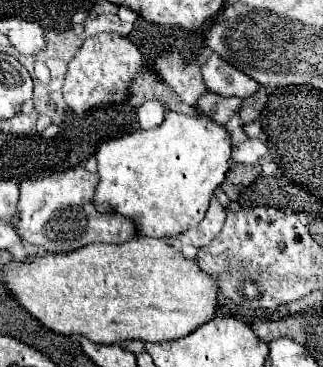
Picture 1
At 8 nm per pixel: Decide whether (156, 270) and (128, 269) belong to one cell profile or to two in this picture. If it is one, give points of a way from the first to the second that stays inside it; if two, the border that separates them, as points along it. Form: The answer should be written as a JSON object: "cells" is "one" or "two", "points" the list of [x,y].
{"cells":"one","points":[[148,277]]}

